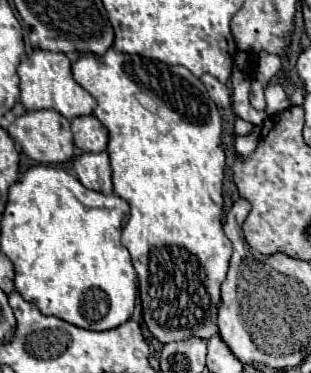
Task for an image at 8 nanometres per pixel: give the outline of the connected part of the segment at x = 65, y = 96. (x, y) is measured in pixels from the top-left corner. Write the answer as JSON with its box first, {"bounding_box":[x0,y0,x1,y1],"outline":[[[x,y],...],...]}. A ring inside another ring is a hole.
{"bounding_box":[18,49,96,119],"outline":[[[34,49],[34,53],[20,63],[18,77],[20,77],[20,103],[28,111],[54,109],[62,113],[66,119],[74,119],[80,115],[92,115],[96,107],[96,99],[72,79],[70,59],[64,53]]]}

